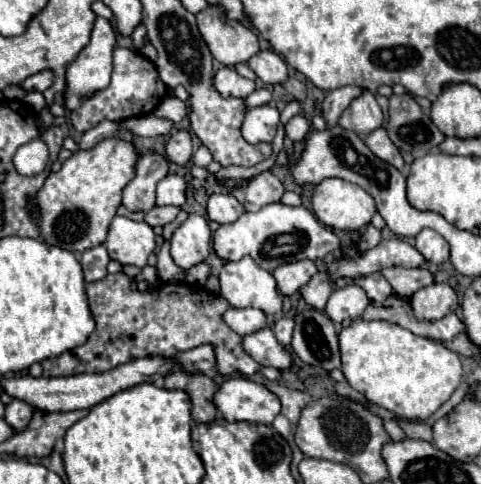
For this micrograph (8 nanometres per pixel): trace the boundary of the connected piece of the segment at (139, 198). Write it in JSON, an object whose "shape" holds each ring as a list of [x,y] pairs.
{"shape":[[[153,150],[139,152],[135,178],[123,188],[123,206],[131,212],[147,212],[155,206],[155,186],[169,172],[169,160]]]}

